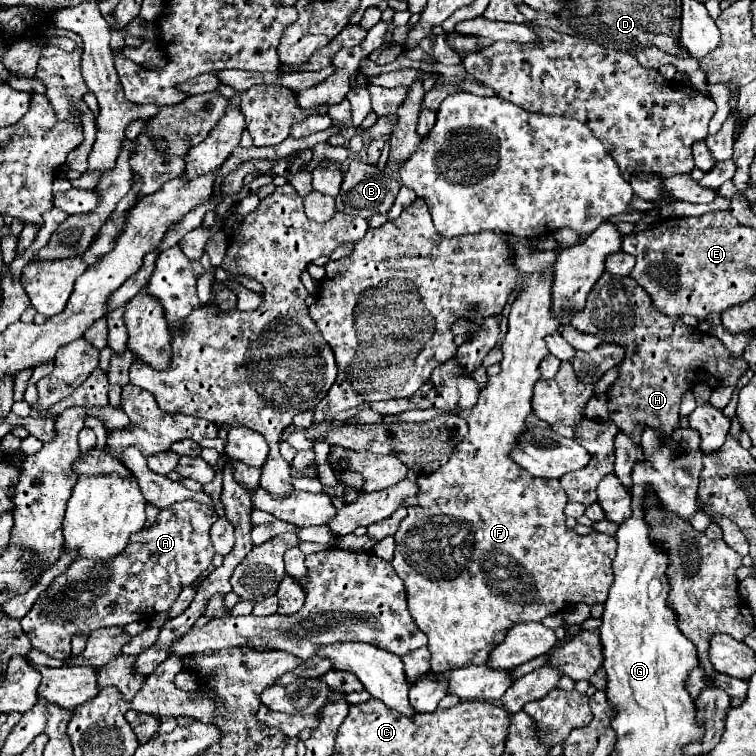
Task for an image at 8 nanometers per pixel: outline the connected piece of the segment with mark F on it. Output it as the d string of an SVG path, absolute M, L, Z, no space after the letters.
M552 269L548 271L548 275L544 279L538 279L538 275L526 275L524 283L526 283L524 291L520 293L520 297L514 301L514 305L510 309L508 333L506 333L506 337L502 341L502 353L504 353L504 359L500 363L502 371L498 375L490 377L486 389L480 391L478 401L476 401L476 405L472 409L464 409L464 411L452 413L452 415L462 417L468 423L470 431L464 437L464 441L452 451L450 461L444 467L440 467L438 471L434 471L430 475L418 477L418 487L420 487L418 503L408 507L408 515L404 517L404 521L400 523L400 527L398 527L396 535L394 535L396 549L394 549L392 565L394 565L396 573L404 581L410 615L412 615L414 623L418 625L418 629L428 637L428 649L430 649L430 655L432 655L430 667L432 667L434 673L446 673L450 669L460 669L460 667L468 667L468 665L484 665L488 655L494 649L492 641L504 641L508 629L518 625L518 623L542 621L544 617L548 617L552 613L558 613L562 609L568 609L570 605L576 605L576 603L588 603L588 605L604 603L604 599L608 597L608 589L612 585L612 579L614 579L614 575L612 575L612 559L616 555L616 539L610 537L610 535L604 535L604 533L594 533L594 531L588 533L588 535L576 535L572 529L568 529L566 523L564 523L564 519L566 519L564 505L566 505L568 497L564 495L564 489L560 487L560 483L556 479L534 479L534 477L530 477L524 469L520 469L510 459L510 451L514 449L514 445L520 439L520 435L524 435L524 431L526 431L524 421L526 421L528 413L532 413L532 389L534 389L534 383L540 379L538 365L550 353L546 343L544 343L544 337L554 333L560 327L560 321L556 321L556 317L552 315L552 309L550 309L552 307L552 293L550 293Z

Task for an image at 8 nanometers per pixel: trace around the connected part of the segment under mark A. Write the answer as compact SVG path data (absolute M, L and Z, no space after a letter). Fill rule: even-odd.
M186 499L186 501L174 503L168 509L162 509L158 519L154 521L154 525L132 535L132 539L128 541L128 547L120 555L116 555L116 559L108 559L108 563L92 563L92 559L72 561L70 567L62 575L58 575L46 591L40 593L34 607L20 621L24 633L32 641L32 647L36 651L50 655L50 657L68 659L70 641L78 633L90 635L92 631L96 631L100 627L112 627L112 625L124 627L132 621L144 621L156 613L168 611L172 607L172 603L176 601L178 593L184 587L192 585L196 581L196 577L204 569L208 569L208 565L212 563L214 547L212 547L208 533L210 533L210 527L216 519L218 519L218 515L216 515L212 505ZM92 585L100 587L98 589L100 593L96 595L94 603L92 603Z

